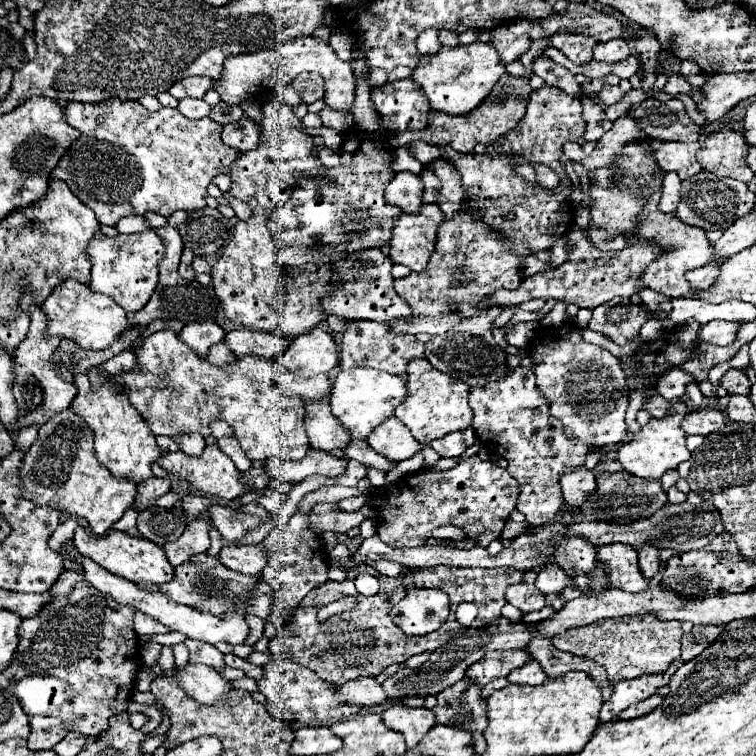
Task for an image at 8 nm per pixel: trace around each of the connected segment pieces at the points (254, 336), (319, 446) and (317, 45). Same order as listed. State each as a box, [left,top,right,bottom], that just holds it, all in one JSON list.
[[224,328,288,360],[304,400,350,458],[214,36,356,112]]

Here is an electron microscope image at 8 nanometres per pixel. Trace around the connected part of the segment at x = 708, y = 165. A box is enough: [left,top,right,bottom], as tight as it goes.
[698,130,754,182]

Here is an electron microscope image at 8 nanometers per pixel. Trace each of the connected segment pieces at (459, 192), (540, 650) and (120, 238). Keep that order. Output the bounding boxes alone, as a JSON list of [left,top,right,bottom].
[[426,160,466,218],[528,636,584,678],[86,230,166,312]]

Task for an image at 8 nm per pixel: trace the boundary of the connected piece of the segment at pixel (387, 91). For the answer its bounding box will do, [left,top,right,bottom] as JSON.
[372,80,430,132]

